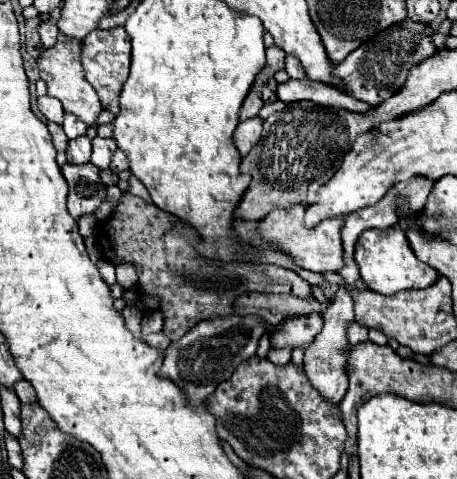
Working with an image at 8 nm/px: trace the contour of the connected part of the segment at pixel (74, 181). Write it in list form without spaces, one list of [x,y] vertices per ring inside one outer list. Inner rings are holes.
[[[92,162],[82,164],[82,166],[74,166],[74,164],[62,166],[62,174],[68,182],[68,212],[74,218],[80,218],[82,214],[94,214],[94,210],[104,200],[106,186],[100,182],[98,172],[100,170],[96,166],[92,166]],[[80,198],[84,202],[84,210],[80,210]],[[94,204],[98,204],[98,206],[94,206]]]

